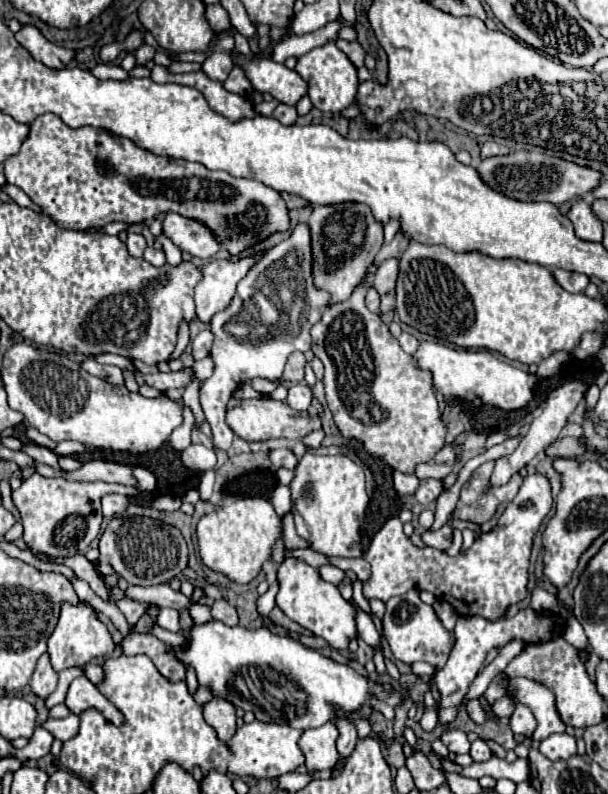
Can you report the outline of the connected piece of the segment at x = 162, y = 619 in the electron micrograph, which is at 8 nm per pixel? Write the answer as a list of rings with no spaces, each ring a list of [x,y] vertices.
[[[162,608],[160,614],[158,614],[158,618],[156,618],[156,622],[158,622],[162,628],[170,630],[170,632],[180,632],[178,612],[176,612],[174,608]]]

